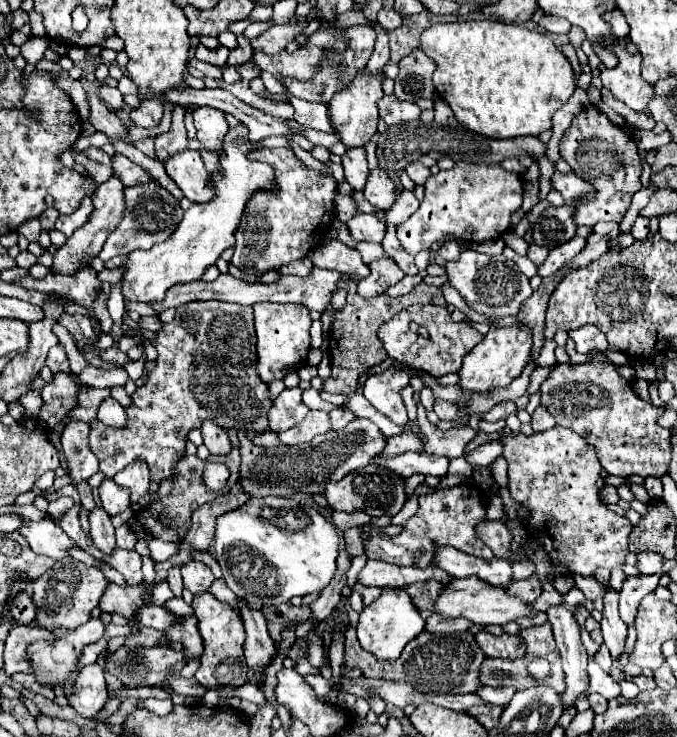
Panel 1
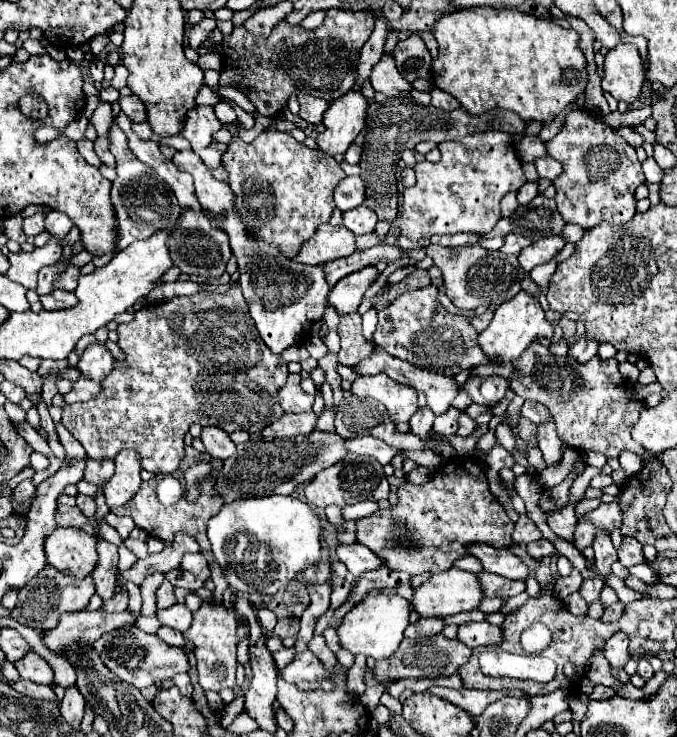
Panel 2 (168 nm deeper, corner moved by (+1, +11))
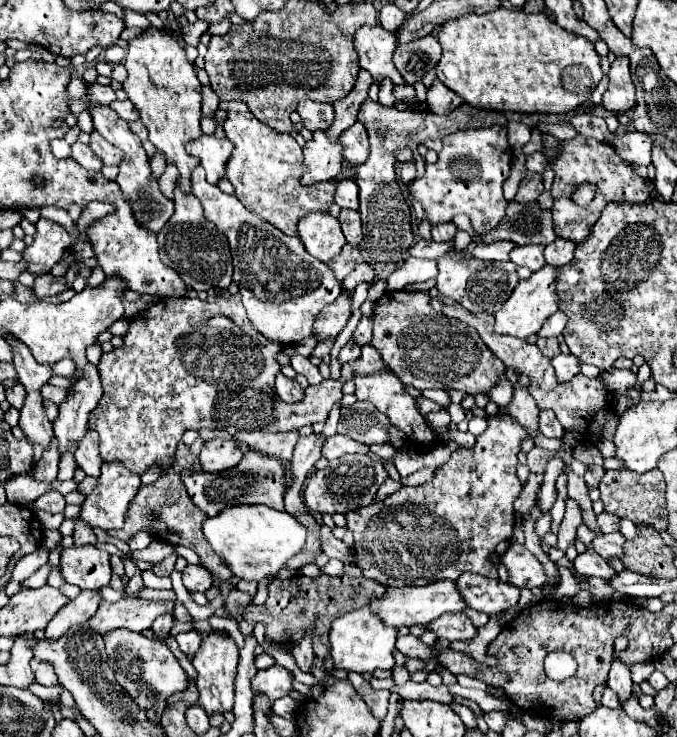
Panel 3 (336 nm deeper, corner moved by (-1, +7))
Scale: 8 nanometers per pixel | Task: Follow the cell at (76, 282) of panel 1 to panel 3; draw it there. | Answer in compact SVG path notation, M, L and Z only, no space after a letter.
M44 274L44 276L38 276L34 286L32 286L32 292L36 298L46 298L46 296L56 296L60 292L64 292L66 286L64 286L64 280L62 278L54 278L52 274Z

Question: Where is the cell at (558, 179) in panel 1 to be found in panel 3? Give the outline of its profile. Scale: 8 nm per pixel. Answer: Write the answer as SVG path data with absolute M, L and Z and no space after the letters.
M534 152L534 154L526 156L526 168L532 170L532 172L542 174L544 168L546 168L546 158L544 158L544 154L542 154L542 152Z

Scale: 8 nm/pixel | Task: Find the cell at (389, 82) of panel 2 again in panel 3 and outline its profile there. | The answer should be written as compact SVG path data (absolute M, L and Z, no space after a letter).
M378 24L362 26L354 34L354 46L358 50L360 68L368 70L374 80L390 76L394 84L404 84L400 72L392 64L392 56L396 50L396 36L392 32L386 32Z

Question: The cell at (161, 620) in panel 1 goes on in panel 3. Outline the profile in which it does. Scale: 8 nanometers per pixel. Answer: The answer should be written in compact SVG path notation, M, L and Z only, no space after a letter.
M182 632L182 634L176 634L176 642L178 642L180 650L188 656L188 660L192 660L200 648L202 634L200 632Z

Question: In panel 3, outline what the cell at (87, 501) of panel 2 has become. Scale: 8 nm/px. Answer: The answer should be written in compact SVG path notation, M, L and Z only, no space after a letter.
M74 522L74 546L86 546L86 544L96 544L96 536L92 532L92 528L86 528L86 524L78 524Z

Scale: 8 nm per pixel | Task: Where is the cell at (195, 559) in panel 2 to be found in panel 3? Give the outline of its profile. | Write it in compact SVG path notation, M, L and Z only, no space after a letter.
M188 564L186 570L182 572L182 582L188 590L198 590L198 592L206 592L212 586L212 576L206 568L202 566L194 566Z

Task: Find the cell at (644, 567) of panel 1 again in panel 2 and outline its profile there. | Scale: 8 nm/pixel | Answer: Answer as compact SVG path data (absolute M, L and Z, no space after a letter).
M624 536L624 544L622 544L622 548L618 550L618 560L620 560L626 568L632 568L632 566L636 566L636 564L644 564L644 562L646 562L644 552L642 552L642 546L640 546L636 540L628 538L628 536Z

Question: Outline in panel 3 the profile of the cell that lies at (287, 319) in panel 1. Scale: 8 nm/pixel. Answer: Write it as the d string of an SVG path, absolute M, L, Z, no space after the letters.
M202 166L194 170L192 194L202 202L206 220L224 232L230 242L234 258L234 282L240 286L242 304L252 326L274 342L296 344L308 338L312 320L342 292L332 270L320 260L314 260L314 256L302 248L298 236L286 236L270 222L250 214L240 200L236 200L236 196L228 196L218 186L208 184Z

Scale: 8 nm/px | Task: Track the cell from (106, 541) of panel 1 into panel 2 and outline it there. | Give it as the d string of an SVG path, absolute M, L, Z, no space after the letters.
M98 538L98 564L92 572L96 592L108 600L114 596L116 588L116 572L118 572L118 546L106 542L104 538Z

